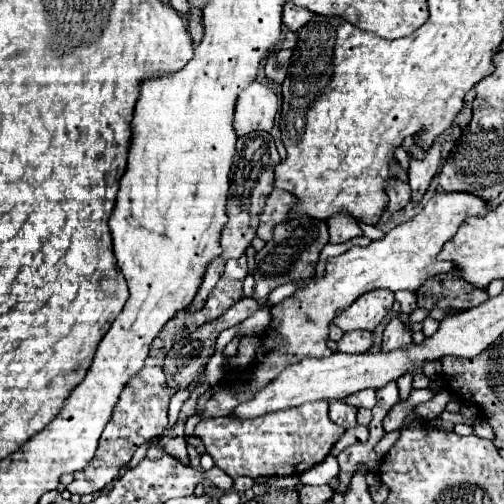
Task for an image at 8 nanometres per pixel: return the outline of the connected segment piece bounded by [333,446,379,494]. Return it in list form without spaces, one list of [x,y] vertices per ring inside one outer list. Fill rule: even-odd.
[[[349,446],[337,456],[337,462],[339,462],[339,484],[333,490],[341,494],[349,490],[349,478],[353,476],[353,470],[357,470],[359,462],[367,462],[367,466],[373,472],[377,472],[379,468],[379,458],[371,446]]]

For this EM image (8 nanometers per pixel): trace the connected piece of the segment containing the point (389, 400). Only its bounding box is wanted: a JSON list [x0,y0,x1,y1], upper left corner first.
[377,382,399,410]

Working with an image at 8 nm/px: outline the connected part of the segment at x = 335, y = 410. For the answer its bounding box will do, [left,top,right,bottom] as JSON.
[329,400,357,430]

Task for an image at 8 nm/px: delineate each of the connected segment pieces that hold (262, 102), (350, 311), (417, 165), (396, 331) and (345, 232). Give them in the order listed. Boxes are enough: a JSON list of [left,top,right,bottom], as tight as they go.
[[235,82,279,136],[335,290,395,332],[409,142,441,204],[381,316,413,352],[329,216,363,242]]

